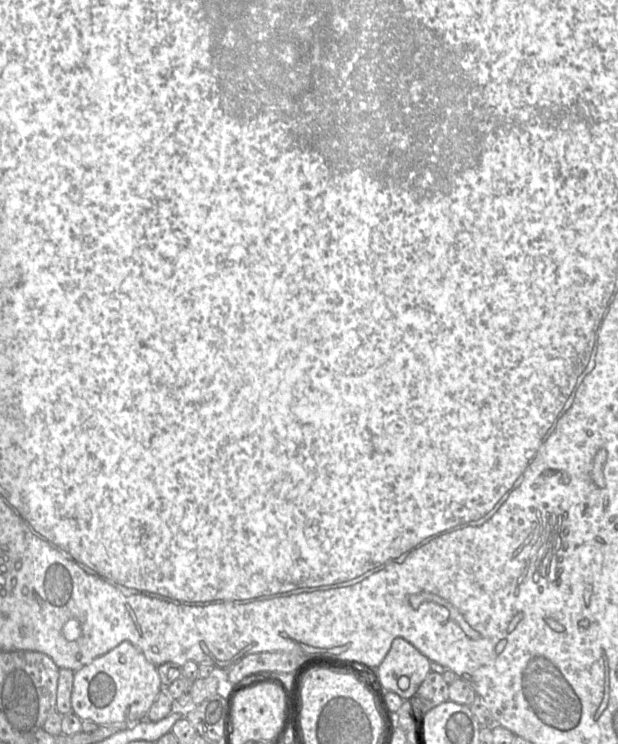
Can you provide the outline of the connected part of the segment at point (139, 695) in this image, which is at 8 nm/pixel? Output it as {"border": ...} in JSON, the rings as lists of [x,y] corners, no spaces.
{"border":[[[124,641],[75,671],[71,694],[72,713],[82,721],[90,720],[98,726],[134,724],[145,720],[161,691],[157,666],[132,642]]]}

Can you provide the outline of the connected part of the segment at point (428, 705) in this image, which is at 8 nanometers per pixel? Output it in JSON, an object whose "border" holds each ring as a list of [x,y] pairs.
{"border":[[[431,671],[410,700],[415,720],[421,721],[424,715],[437,705],[449,700],[449,684],[441,671]]]}

